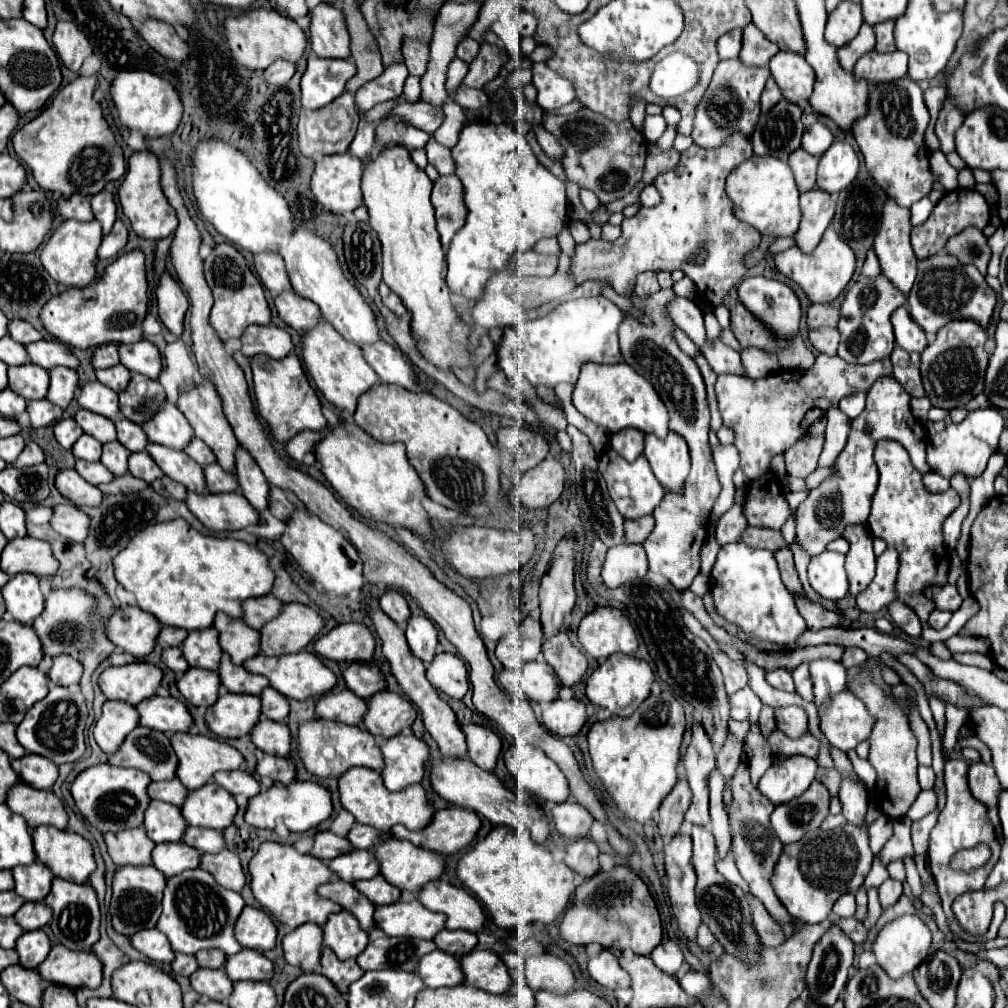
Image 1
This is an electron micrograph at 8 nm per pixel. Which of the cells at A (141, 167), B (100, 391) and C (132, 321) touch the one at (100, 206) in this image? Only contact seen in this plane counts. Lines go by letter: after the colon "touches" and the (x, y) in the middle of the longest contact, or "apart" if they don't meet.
A: touches (116, 200)
B: apart
C: apart

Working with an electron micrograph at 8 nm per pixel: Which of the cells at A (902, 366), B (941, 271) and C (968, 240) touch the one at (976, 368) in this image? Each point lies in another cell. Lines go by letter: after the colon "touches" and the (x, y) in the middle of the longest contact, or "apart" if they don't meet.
A: touches (921, 381)
B: touches (960, 319)
C: apart

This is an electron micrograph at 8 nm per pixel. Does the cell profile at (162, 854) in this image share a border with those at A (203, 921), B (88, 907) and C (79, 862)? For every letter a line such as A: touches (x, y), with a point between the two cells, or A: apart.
A: touches (182, 871)
B: apart
C: apart

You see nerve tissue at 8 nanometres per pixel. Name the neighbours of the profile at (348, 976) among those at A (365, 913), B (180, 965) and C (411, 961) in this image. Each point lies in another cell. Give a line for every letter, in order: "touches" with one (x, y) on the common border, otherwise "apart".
A: apart
B: apart
C: touches (359, 965)

